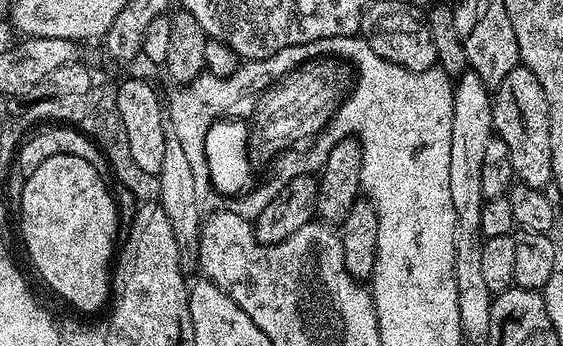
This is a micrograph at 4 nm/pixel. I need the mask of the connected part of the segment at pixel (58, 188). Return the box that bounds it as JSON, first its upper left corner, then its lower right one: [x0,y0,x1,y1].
[20,153,118,313]

